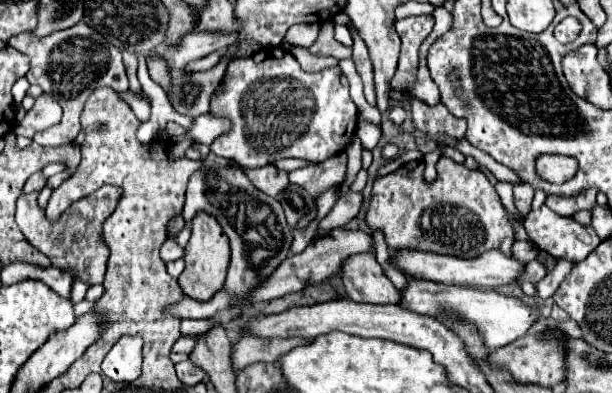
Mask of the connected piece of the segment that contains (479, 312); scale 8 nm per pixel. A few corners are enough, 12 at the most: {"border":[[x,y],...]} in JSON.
{"border":[[409,282],[405,308],[453,310],[491,350],[525,336],[539,308],[495,290]]}

